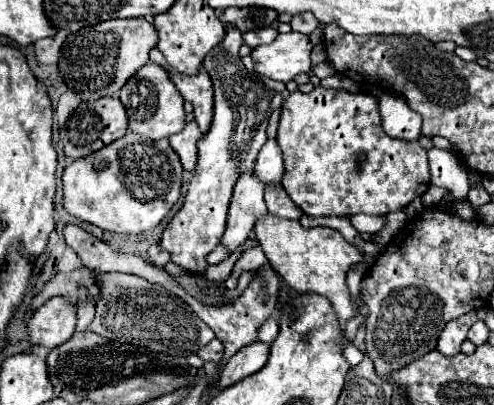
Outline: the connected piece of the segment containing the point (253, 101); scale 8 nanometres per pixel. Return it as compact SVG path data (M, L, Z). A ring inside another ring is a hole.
M228 29L222 41L222 49L212 49L206 55L204 69L214 83L214 119L210 131L198 143L198 165L194 177L190 179L184 205L164 229L160 241L160 249L170 253L170 261L196 277L204 275L208 267L206 257L224 235L234 181L242 169L254 167L258 151L266 143L266 127L272 109L282 105L280 93L268 89L246 71L238 55L240 45L242 33L238 33L238 29ZM224 89L228 89L228 97Z

